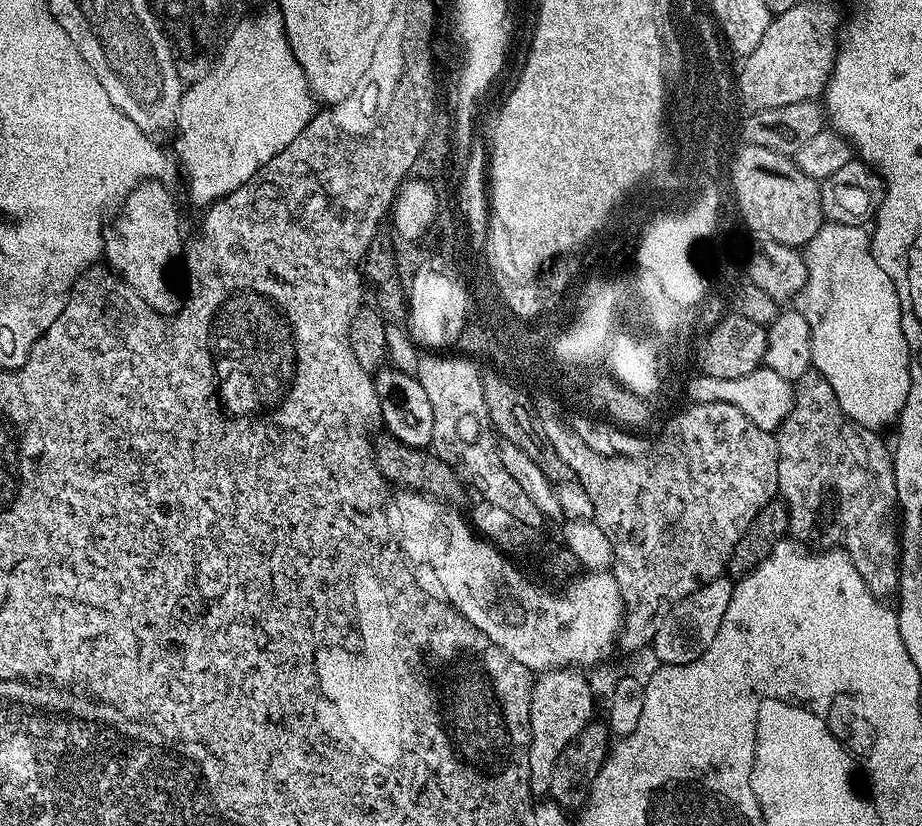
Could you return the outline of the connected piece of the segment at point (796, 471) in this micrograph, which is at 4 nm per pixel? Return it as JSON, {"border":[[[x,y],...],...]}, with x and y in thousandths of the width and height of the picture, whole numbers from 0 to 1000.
{"border":[[[877,448],[869,460],[862,461],[861,478],[859,481],[859,495],[848,516],[841,524],[842,539],[844,540],[844,596],[855,613],[855,643],[869,660],[882,661],[881,659],[894,659],[889,661],[910,661],[920,669],[921,678],[926,680],[931,695],[939,705],[939,709],[949,722],[963,724],[971,718],[976,709],[976,650],[974,648],[974,607],[972,604],[972,575],[967,568],[969,548],[959,539],[953,522],[935,516],[926,511],[909,492],[909,482],[900,467],[897,458],[886,448]]]}

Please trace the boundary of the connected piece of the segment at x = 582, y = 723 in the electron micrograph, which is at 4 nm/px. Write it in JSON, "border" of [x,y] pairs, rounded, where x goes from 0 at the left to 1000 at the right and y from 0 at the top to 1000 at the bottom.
{"border":[[[602,809],[580,820],[575,850],[575,952],[574,960],[581,966],[597,960],[597,942],[601,937],[601,923],[615,901],[621,900],[636,878],[643,875],[642,833],[632,812]]]}

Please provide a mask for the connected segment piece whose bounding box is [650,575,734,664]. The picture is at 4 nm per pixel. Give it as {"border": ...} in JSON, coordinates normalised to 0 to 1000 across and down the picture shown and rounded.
{"border":[[[789,696],[781,697],[753,714],[753,719],[740,724],[725,740],[705,781],[706,788],[711,788],[716,804],[747,804],[768,786],[770,777],[774,777],[774,768],[779,768],[779,758],[783,758],[795,711],[795,703]]]}

